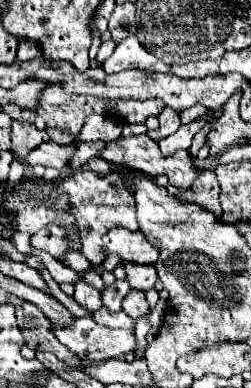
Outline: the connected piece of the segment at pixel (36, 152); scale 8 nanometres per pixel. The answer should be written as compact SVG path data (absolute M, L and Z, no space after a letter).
M78 136L74 138L72 144L56 144L52 140L44 142L26 156L26 162L30 166L42 164L42 166L52 166L56 170L64 170L70 158L76 154L76 144L78 144Z

